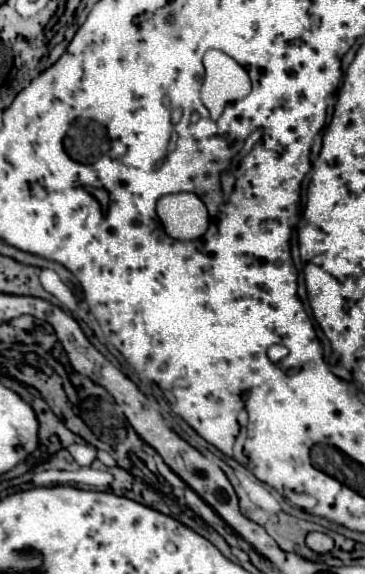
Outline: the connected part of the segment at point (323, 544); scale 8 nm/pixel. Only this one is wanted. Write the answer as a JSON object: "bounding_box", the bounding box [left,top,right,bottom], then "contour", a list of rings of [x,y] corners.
{"bounding_box":[307,532,333,554],"contour":[[[311,532],[307,536],[307,546],[317,554],[327,554],[333,550],[333,540],[331,540],[331,536],[327,536],[323,532]]]}

